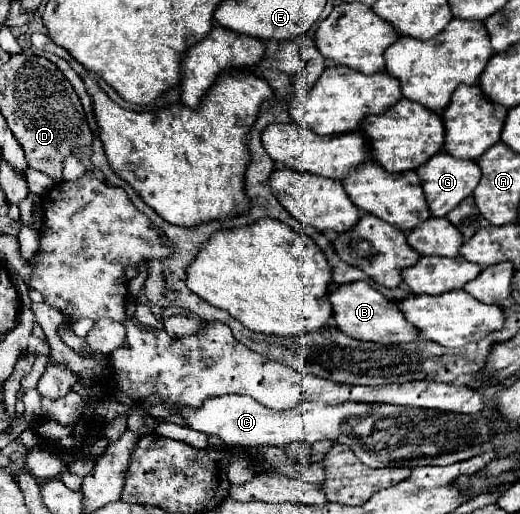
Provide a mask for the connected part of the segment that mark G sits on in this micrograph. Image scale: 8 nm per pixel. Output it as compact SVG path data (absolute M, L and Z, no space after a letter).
M446 152L434 154L434 158L430 158L430 162L426 162L426 164L422 164L416 172L420 176L426 204L430 208L432 216L446 216L452 208L456 208L464 198L468 198L474 192L474 188L478 186L478 178L480 178L480 170L474 160L450 158L450 154L446 154Z

